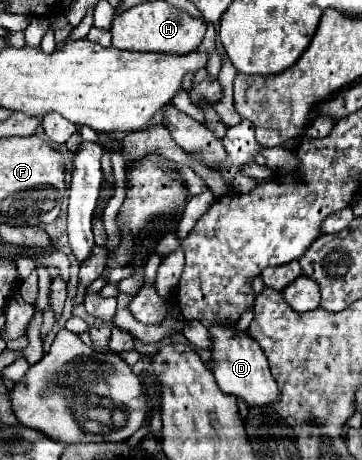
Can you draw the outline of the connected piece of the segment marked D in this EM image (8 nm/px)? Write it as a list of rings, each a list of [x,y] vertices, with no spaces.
[[[210,326],[212,334],[216,334],[216,346],[212,348],[212,358],[216,358],[216,370],[214,378],[220,386],[220,390],[224,394],[236,396],[242,402],[246,402],[246,406],[268,406],[272,402],[280,400],[280,390],[270,374],[268,368],[268,360],[264,356],[264,352],[260,350],[260,346],[256,346],[256,342],[252,338],[248,338],[244,332],[234,336],[234,328],[232,326]]]

